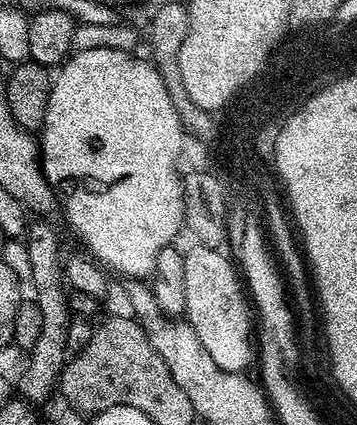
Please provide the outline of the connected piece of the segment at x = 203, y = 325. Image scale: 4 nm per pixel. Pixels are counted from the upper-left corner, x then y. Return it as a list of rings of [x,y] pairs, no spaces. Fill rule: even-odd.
[[[193,245],[190,251],[184,252],[183,269],[187,280],[184,318],[191,325],[191,329],[195,329],[195,337],[203,341],[203,349],[211,353],[211,361],[215,361],[219,369],[244,372],[245,366],[253,359],[253,343],[249,340],[251,307],[234,260],[232,263],[223,252],[225,251],[216,247],[200,245]]]

